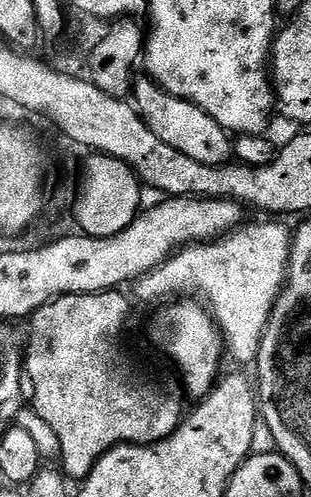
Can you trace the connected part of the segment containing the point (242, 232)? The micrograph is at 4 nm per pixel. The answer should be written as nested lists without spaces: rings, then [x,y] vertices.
[[[247,223],[217,240],[195,242],[183,248],[181,252],[164,261],[159,268],[141,276],[133,285],[135,294],[142,300],[169,301],[177,296],[191,296],[204,302],[214,317],[218,331],[222,333],[225,351],[234,355],[236,363],[253,365],[258,359],[258,344],[262,340],[262,331],[265,330],[274,303],[278,301],[282,286],[286,283],[286,267],[290,261],[291,229],[282,225],[285,223],[274,223],[278,224]]]

